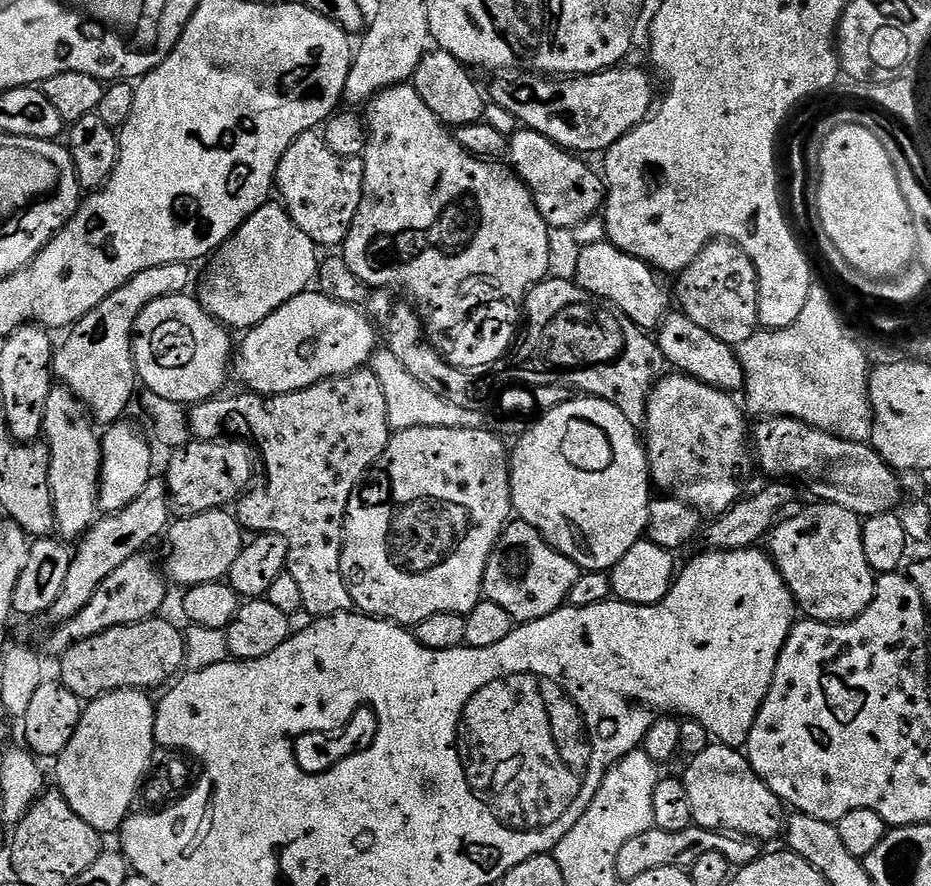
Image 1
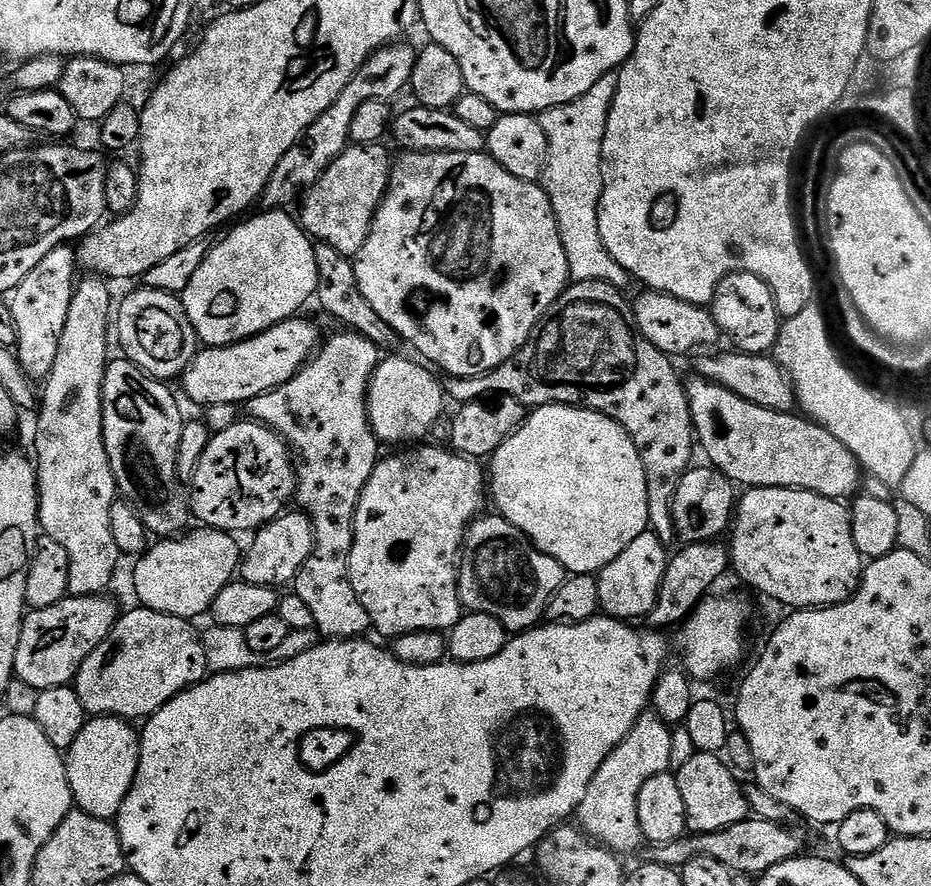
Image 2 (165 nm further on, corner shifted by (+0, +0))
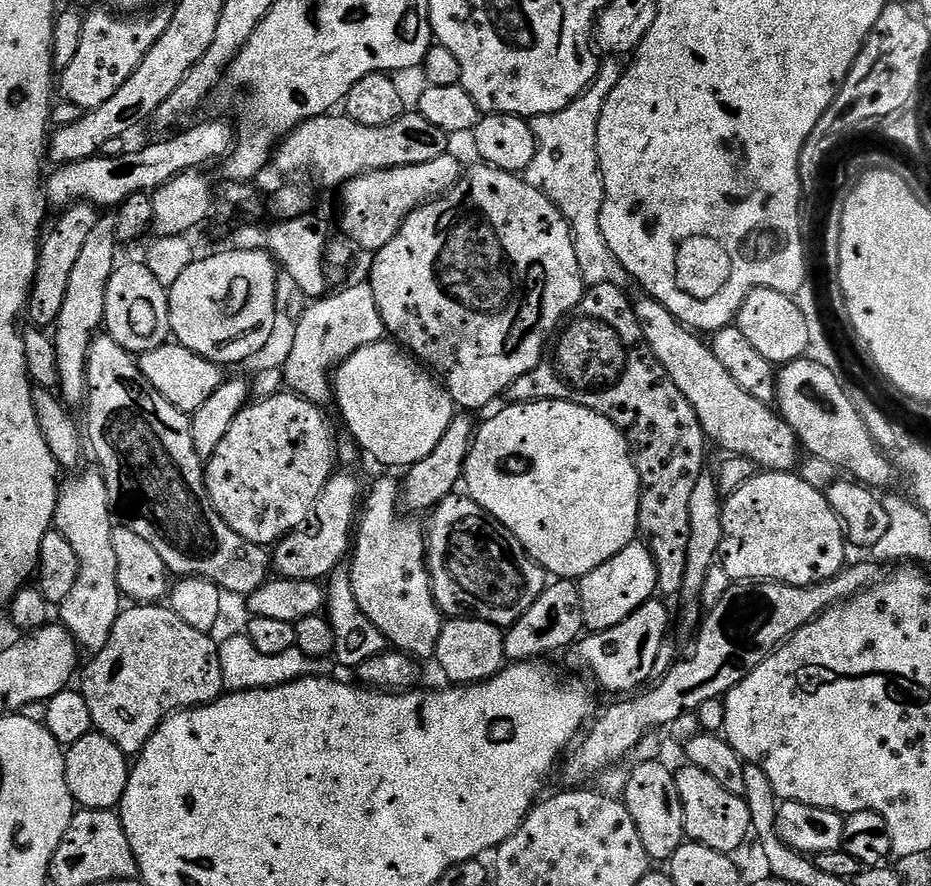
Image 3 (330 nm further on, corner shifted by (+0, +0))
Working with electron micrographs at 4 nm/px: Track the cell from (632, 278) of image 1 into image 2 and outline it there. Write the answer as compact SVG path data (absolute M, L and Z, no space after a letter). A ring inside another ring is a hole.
M651 290L641 291L641 296L634 300L632 304L632 315L636 318L636 329L658 350L662 350L665 356L677 358L676 356L688 356L691 352L699 353L701 350L712 350L717 347L716 344L722 340L722 333L718 322L714 322L714 314L707 307L682 302L682 298L674 298L665 292L653 292Z

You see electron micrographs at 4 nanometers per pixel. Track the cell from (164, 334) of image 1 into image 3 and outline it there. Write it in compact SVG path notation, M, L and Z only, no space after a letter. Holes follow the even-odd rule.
M121 263L112 272L110 282L106 286L106 314L104 328L107 335L118 342L126 351L143 354L158 350L169 343L172 336L170 326L170 310L168 309L168 289L150 274L147 263Z

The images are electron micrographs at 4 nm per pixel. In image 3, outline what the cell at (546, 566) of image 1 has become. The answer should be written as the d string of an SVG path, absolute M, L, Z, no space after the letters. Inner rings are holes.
M467 494L447 496L431 513L432 525L426 528L426 559L428 576L432 580L432 593L441 613L448 618L476 618L507 626L518 622L542 594L546 586L546 573L533 562L523 548L512 538L506 526L498 522Z

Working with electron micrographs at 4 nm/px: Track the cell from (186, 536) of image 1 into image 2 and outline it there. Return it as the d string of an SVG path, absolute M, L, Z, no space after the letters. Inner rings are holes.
M197 527L195 530L189 531L187 534L181 534L175 538L164 538L159 542L153 543L143 556L135 561L136 569L132 572L132 584L136 587L136 596L141 605L155 612L162 614L170 614L174 618L182 618L183 620L195 621L196 616L200 616L209 611L214 602L214 598L218 598L218 594L222 594L222 590L233 583L234 577L237 575L242 559L242 544L240 544L235 535L230 532L219 532L216 528Z

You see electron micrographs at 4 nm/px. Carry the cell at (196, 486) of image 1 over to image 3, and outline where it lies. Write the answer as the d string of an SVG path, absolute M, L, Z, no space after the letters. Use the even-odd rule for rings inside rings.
M283 390L277 393L276 396L249 403L234 418L234 422L230 424L225 438L219 443L213 456L206 461L206 471L204 473L204 481L208 487L210 502L214 506L216 513L226 522L226 526L230 526L230 530L234 530L234 534L246 538L251 544L274 546L283 536L288 536L291 532L296 531L297 528L304 527L304 523L308 520L308 515L312 513L314 502L318 502L318 494L322 494L326 482L334 475L332 460L334 464L338 456L337 449L335 447L332 449L332 424L324 417L324 412L325 409L321 405L312 404L309 400L303 400L300 396Z

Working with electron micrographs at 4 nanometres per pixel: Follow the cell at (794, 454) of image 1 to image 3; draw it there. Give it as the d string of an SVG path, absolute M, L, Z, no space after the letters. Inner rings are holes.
M647 294L641 297L634 304L638 326L642 326L642 334L654 358L658 358L666 374L670 374L670 382L674 382L674 386L686 394L686 402L694 406L694 414L698 414L698 422L705 437L711 443L713 440L724 454L750 458L757 469L769 472L793 471L797 467L798 441L779 411L746 394L746 390L742 390L742 386L730 378L730 370L726 370L726 366L714 358L711 347L705 341L703 344L700 341L703 339L693 329L675 320L670 310L662 306L662 302Z

